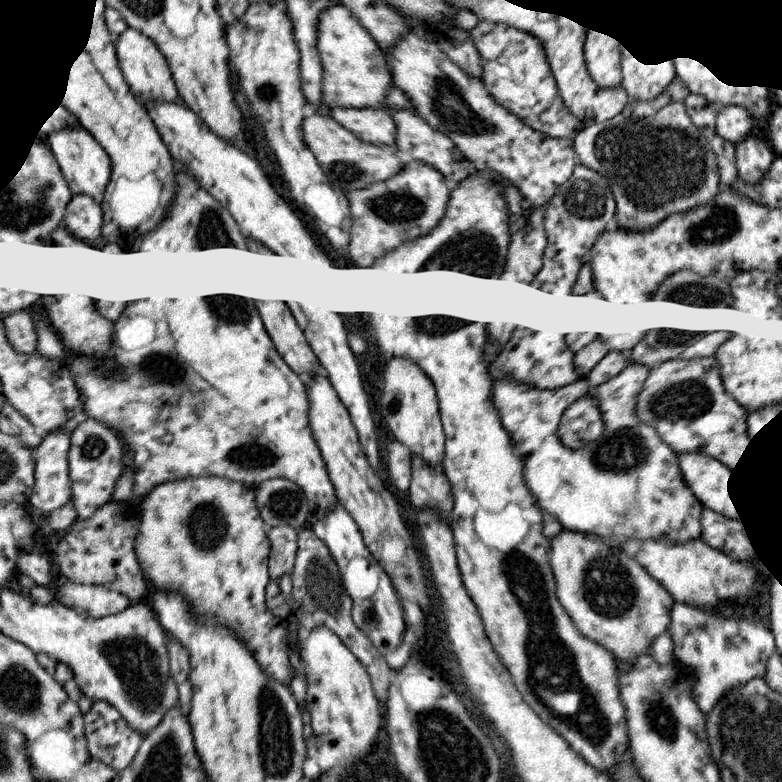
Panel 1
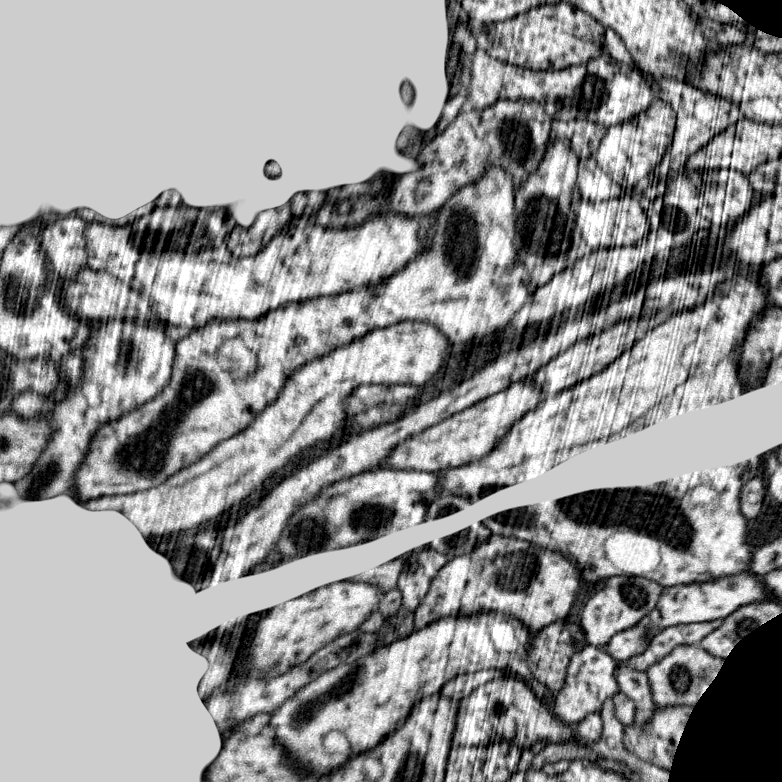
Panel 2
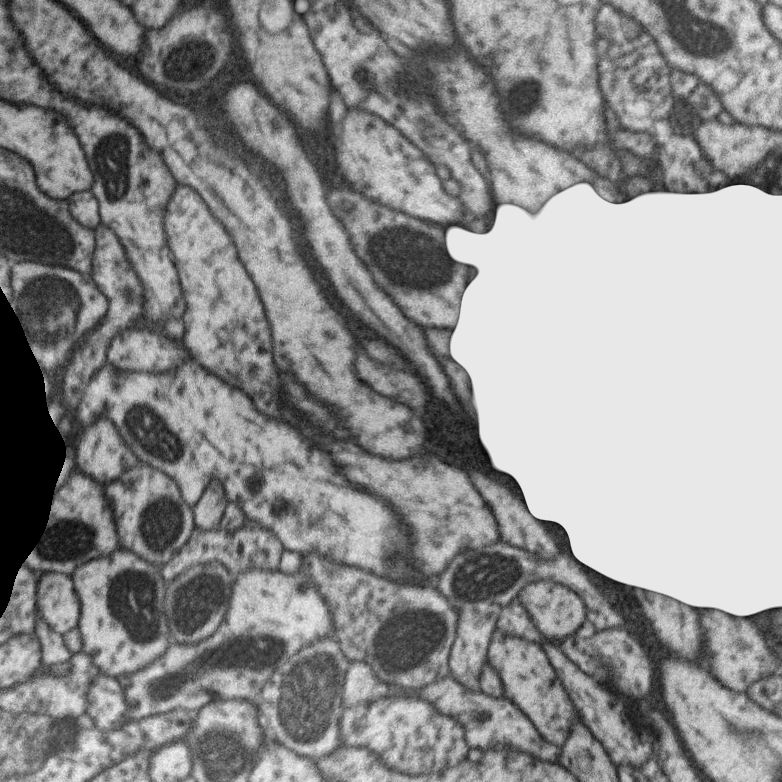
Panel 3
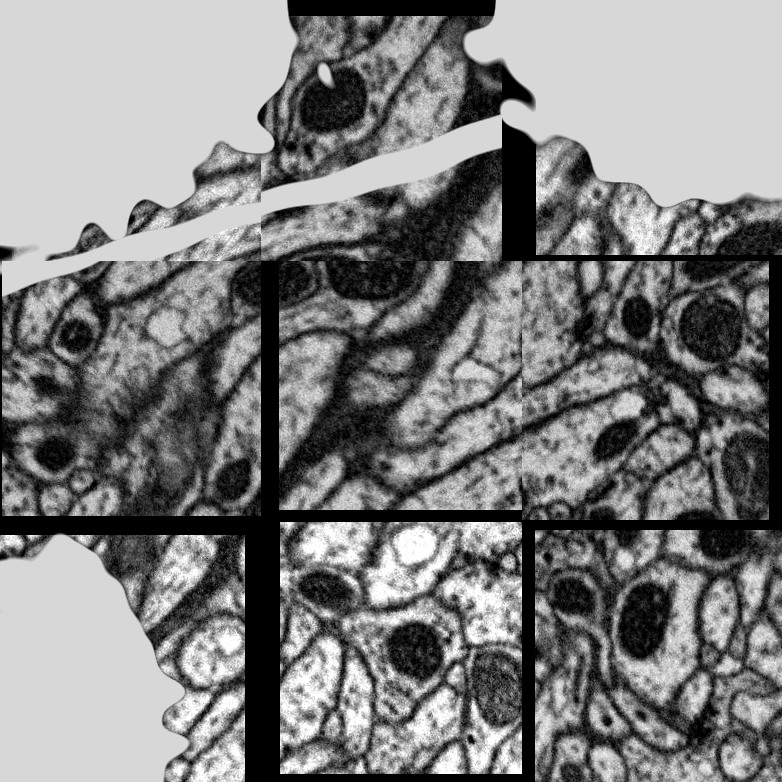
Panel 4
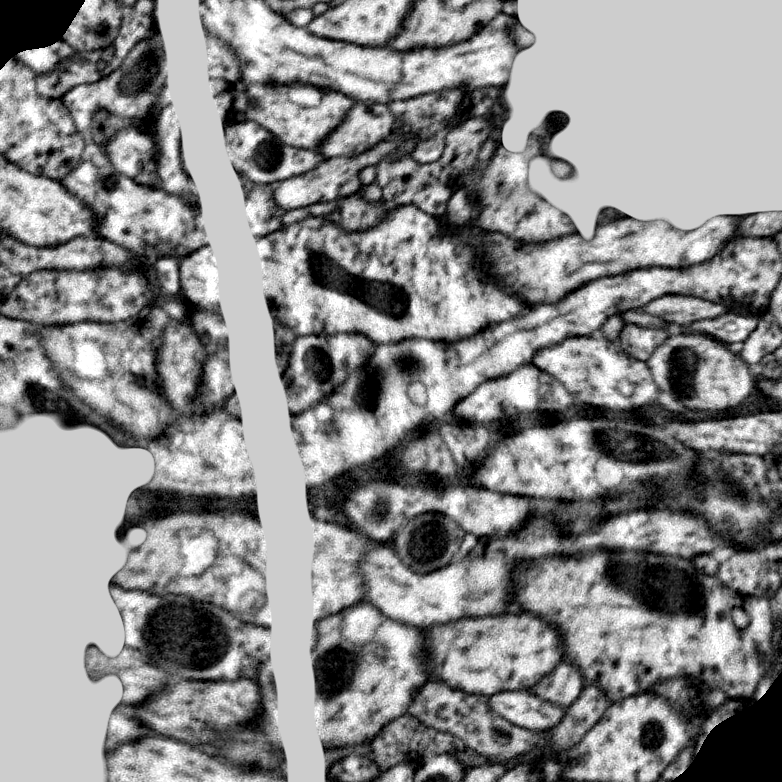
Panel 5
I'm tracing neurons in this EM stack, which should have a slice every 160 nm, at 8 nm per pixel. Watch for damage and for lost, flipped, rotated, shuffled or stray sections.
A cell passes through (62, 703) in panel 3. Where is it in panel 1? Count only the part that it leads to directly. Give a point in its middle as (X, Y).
(628, 265)

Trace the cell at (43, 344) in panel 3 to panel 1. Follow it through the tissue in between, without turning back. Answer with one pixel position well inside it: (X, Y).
(719, 651)

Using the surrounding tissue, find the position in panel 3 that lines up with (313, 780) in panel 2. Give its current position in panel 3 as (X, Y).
(439, 7)

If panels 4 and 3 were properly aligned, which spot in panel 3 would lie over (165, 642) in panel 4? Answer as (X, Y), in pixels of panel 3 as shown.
(610, 596)

